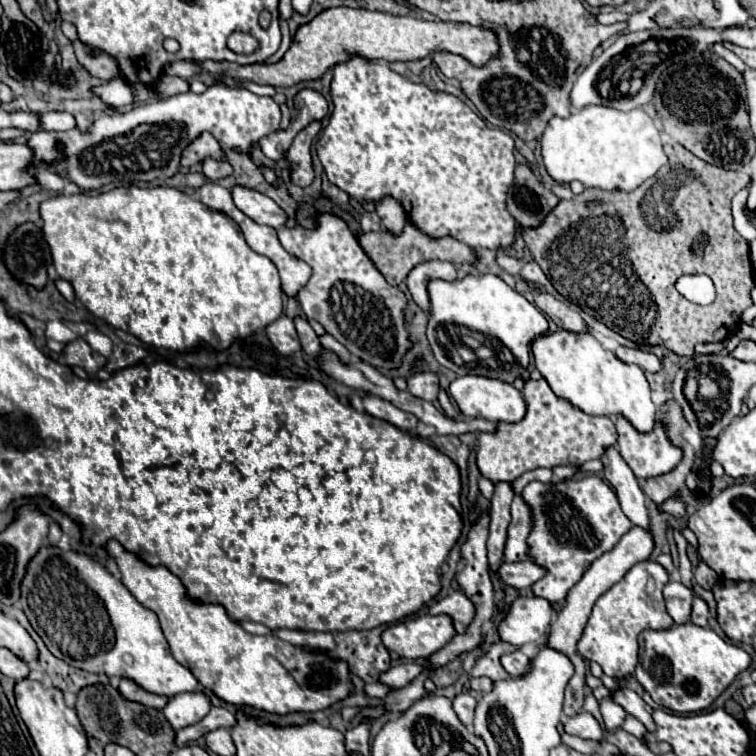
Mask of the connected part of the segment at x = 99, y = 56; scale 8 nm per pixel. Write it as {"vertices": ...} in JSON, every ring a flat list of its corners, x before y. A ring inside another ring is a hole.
{"vertices":[[75,40,75,42,73,42,73,48,75,48,77,60,79,60,93,76,97,76,97,78,101,78,101,80,111,80,111,78,115,78,115,76,119,74,119,66,117,66,117,62,115,62,109,54,99,52,99,50,83,44,81,40]]}

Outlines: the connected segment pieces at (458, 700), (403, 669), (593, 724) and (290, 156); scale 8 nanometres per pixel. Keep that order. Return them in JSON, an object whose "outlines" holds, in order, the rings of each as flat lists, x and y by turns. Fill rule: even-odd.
{"outlines":[[[463,692,463,694,457,694,457,696,453,698,453,708,455,708,457,716,461,718,461,722,463,722,467,728,473,726,475,706,477,706,477,702,475,702,475,698,473,698,471,694,465,694,465,692]],[[415,662,397,664,391,670,387,670,387,674,383,674,383,678,379,678,379,682,385,684,385,686,389,686,391,690,397,690,397,688,407,686,415,676,419,676,421,670,423,670,423,666,415,664]],[[579,712,571,718,565,720,563,724,565,732,567,734,575,734,579,738,589,738,589,740,595,740,595,738,601,738,603,736,603,728,599,726,599,722,587,714,587,712]],[[311,122,307,128,303,128,291,142,287,156,285,156,287,162,293,164,293,184,297,184,301,188,313,184,313,180,315,180,311,146,313,146,313,140,317,138,319,130,321,130,321,122]]]}

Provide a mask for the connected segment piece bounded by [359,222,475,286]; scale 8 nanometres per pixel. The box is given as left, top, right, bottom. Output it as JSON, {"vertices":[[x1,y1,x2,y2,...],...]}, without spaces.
{"vertices":[[411,222,405,224,401,234,391,234,387,228,365,232,359,236,359,244,391,286,399,286,417,264,427,260,447,260,453,264,471,264,475,260,473,250,467,244,455,238,427,238,427,234,423,234,417,226,411,226]]}

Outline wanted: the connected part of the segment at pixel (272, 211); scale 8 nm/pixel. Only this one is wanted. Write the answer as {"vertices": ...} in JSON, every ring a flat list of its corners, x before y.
{"vertices":[[237,184,231,188,231,196,233,196,235,206,243,214,247,214,251,220,255,220,259,224,267,224,271,228,283,228,283,224,287,220,285,212,265,194]]}

